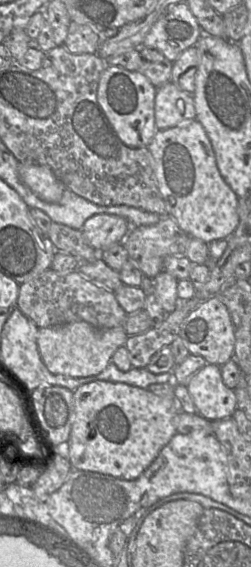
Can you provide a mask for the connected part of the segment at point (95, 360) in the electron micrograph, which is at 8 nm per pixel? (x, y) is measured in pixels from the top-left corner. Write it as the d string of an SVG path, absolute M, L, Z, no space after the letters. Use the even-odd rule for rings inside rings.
M76 321L47 328L39 328L37 346L41 359L53 374L83 378L101 373L115 351L125 345L128 335L123 326L110 329L97 328L85 321Z

